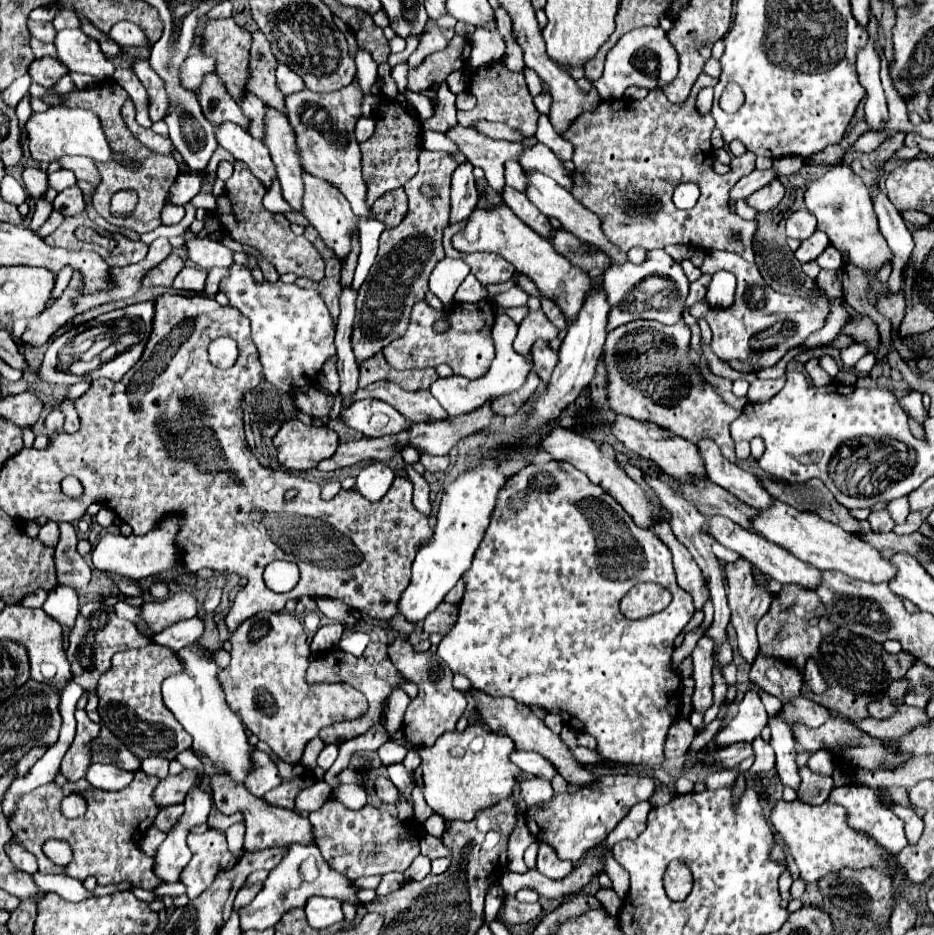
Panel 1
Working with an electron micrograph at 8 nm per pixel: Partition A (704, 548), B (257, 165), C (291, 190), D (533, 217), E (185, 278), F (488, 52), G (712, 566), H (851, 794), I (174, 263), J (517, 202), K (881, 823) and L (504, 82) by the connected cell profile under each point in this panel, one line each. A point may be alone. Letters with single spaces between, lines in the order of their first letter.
A G
B
C
D J
E
F
H K
I
L

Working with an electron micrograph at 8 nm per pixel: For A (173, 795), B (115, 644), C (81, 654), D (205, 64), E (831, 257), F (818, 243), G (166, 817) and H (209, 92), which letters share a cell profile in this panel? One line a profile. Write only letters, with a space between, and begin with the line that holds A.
A
B C
D
E
F
G
H

